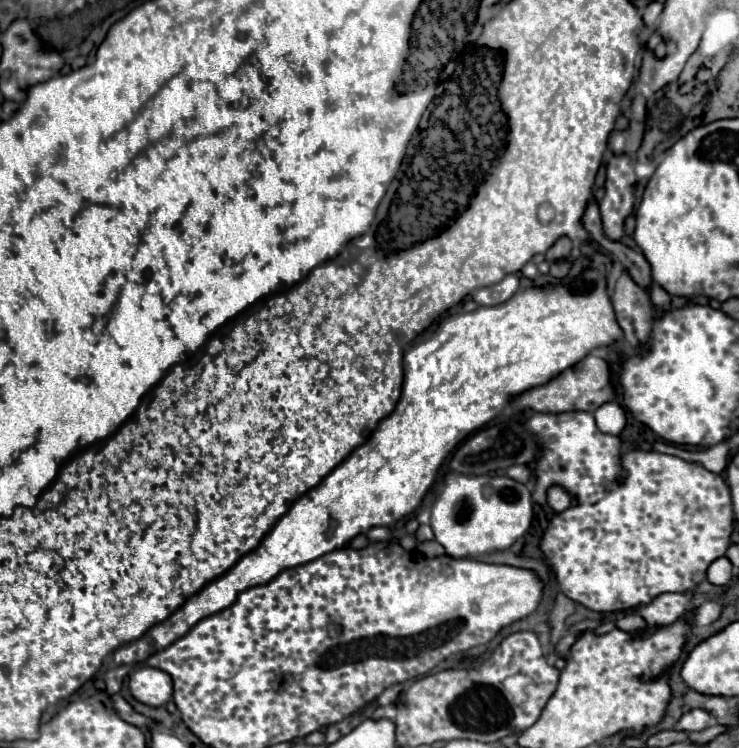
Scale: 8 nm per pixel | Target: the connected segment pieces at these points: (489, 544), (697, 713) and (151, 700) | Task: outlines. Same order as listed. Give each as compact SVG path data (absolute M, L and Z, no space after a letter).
M448 474L444 490L430 512L434 538L452 558L474 558L484 552L508 550L526 534L532 522L532 496L526 484L508 476L464 476Z
M690 710L686 712L680 722L678 722L678 730L686 730L686 732L700 732L704 728L708 728L712 724L712 716L706 710Z
M138 668L130 676L130 692L136 700L148 706L166 706L172 698L172 678L158 668Z

